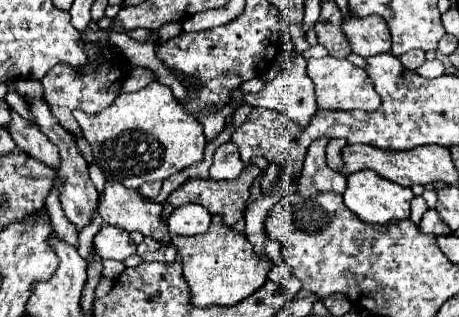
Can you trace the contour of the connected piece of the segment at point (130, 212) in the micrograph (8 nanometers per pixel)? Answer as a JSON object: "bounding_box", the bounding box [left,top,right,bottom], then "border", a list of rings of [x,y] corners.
{"bounding_box":[98,181,170,243],"border":[[[106,181],[98,203],[98,213],[108,225],[122,227],[124,231],[140,231],[142,235],[170,243],[168,227],[160,219],[162,205],[146,199],[136,189]]]}

